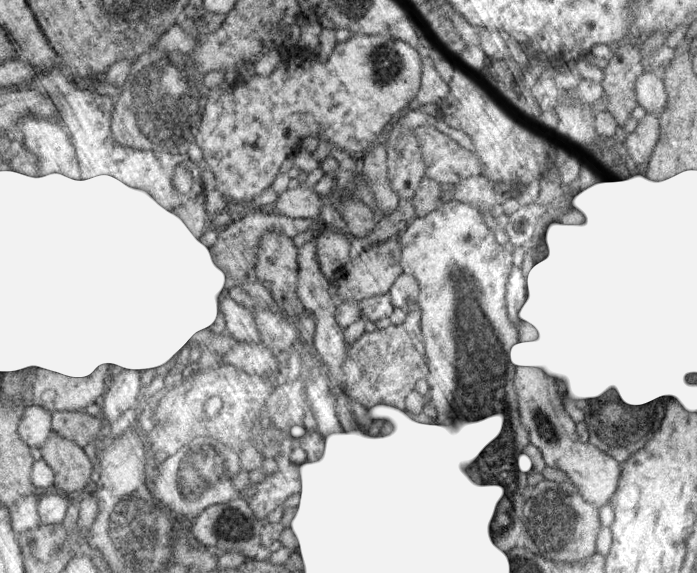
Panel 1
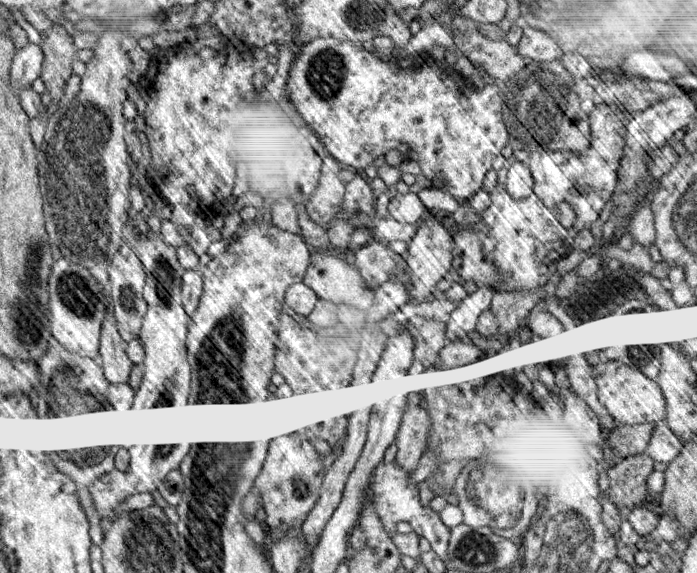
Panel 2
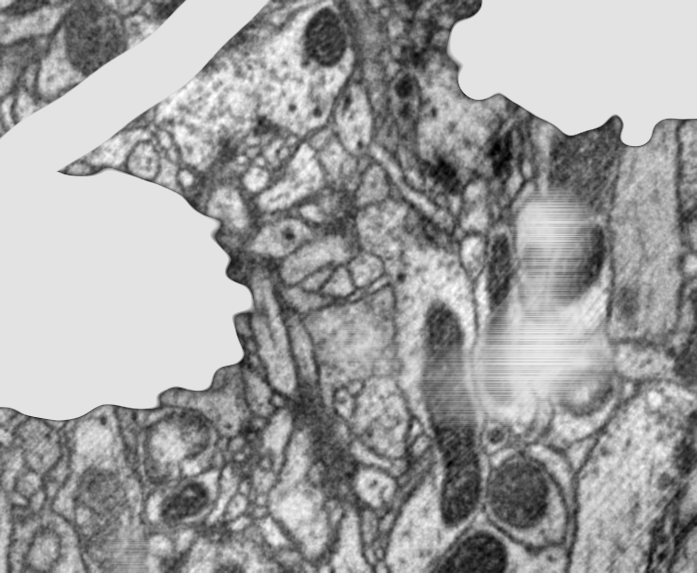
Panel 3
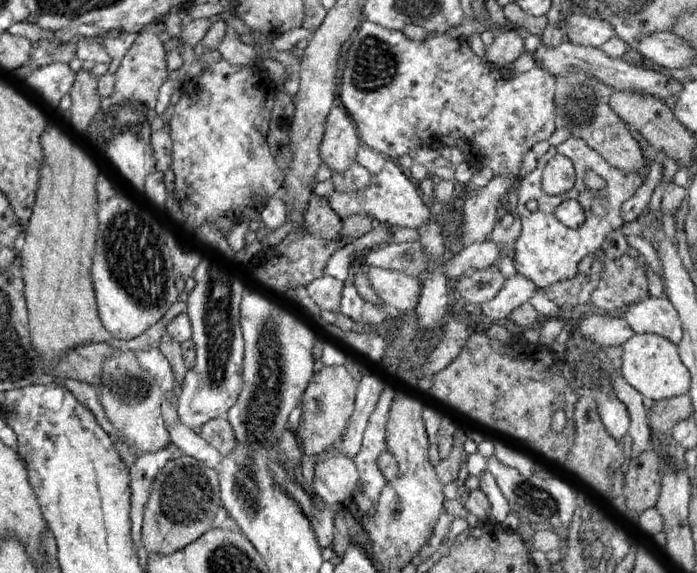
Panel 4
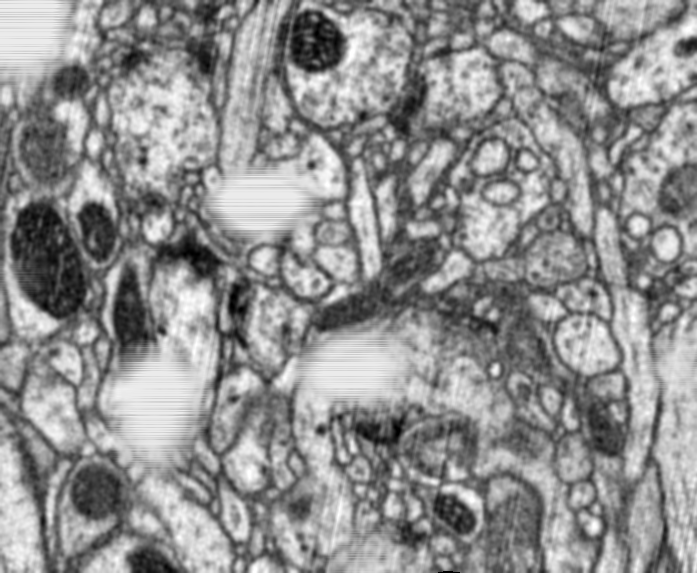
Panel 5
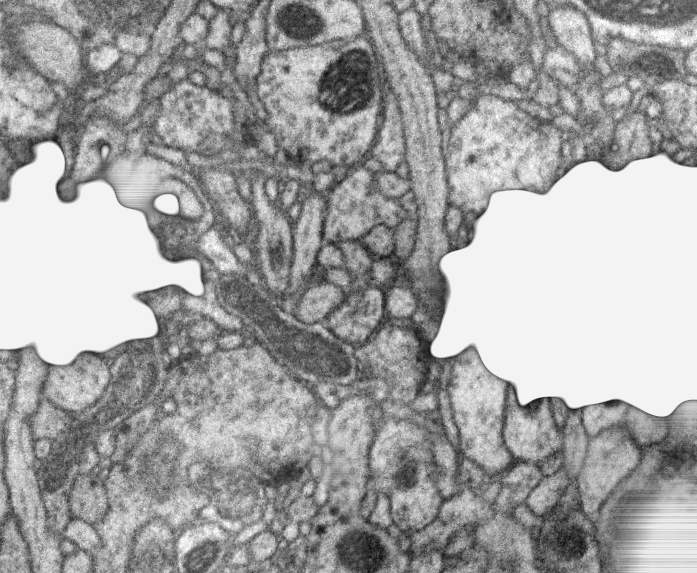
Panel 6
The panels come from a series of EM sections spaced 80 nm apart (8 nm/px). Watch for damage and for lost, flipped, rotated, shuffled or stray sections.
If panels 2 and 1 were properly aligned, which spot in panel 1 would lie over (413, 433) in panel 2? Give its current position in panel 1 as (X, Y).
(290, 413)

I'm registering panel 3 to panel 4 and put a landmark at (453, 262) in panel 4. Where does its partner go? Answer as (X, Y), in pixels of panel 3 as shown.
(243, 242)

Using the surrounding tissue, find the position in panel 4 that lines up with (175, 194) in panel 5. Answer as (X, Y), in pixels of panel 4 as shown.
(231, 233)

